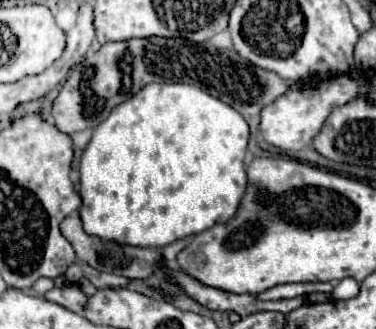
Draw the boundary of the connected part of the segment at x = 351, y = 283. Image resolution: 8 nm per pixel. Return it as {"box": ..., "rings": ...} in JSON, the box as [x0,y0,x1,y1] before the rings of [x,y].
{"box":[332,278,358,300],"rings":[[[344,278],[336,284],[332,298],[334,300],[348,300],[348,298],[354,298],[356,294],[358,294],[358,282],[354,278]]]}

